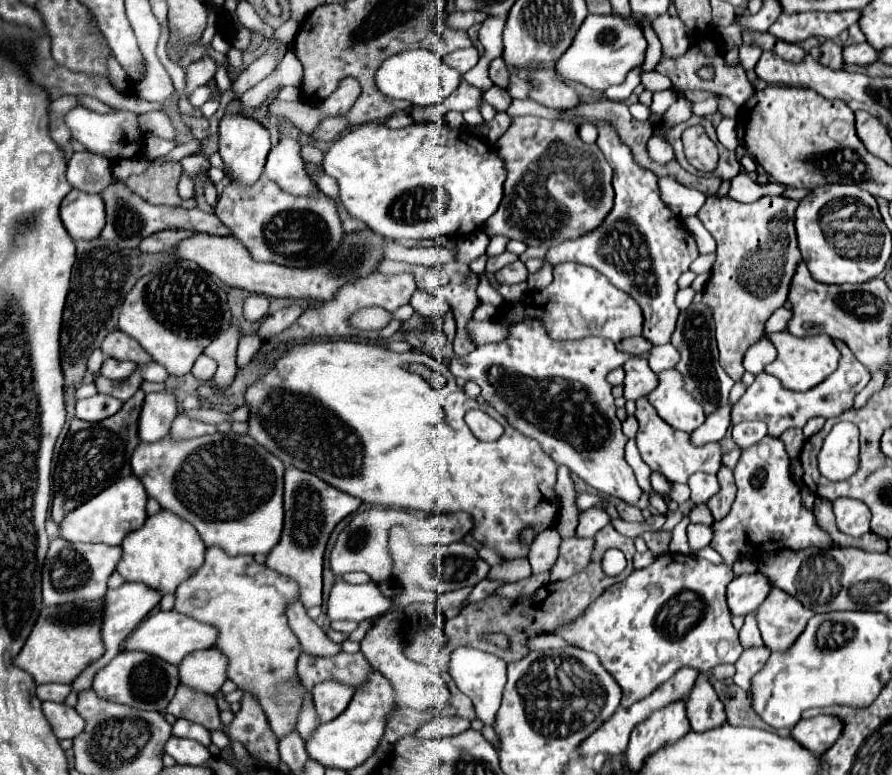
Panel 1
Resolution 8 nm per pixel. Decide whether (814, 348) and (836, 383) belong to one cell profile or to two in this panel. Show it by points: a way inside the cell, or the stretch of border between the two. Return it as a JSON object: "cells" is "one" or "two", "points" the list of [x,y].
{"cells":"two","points":[[794,391],[812,390],[812,387],[823,382],[824,379],[828,378],[828,375],[836,371],[841,355],[833,340]]}

